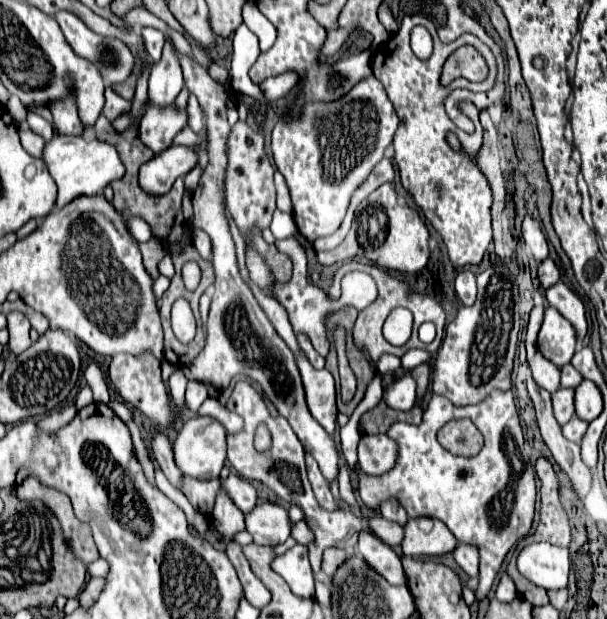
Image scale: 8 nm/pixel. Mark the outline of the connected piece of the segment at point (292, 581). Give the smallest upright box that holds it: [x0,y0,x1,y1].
[273,545,315,597]

